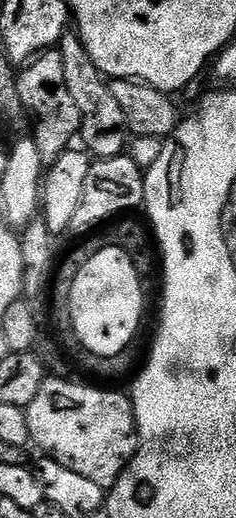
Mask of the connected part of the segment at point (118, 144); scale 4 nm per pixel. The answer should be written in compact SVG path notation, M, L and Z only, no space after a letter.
M77 33L64 34L57 44L61 53L61 62L65 64L65 85L69 85L69 94L81 109L81 143L95 159L108 159L124 154L129 147L129 128L125 109L117 105L111 92L111 84L93 65L93 57L89 57L89 49L81 41Z

